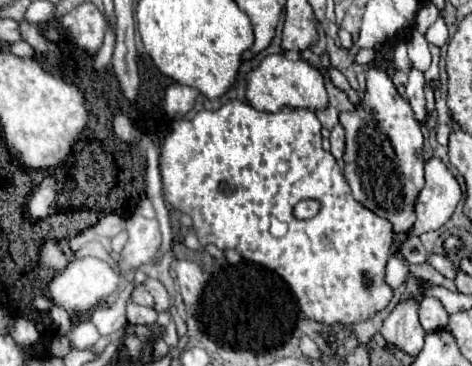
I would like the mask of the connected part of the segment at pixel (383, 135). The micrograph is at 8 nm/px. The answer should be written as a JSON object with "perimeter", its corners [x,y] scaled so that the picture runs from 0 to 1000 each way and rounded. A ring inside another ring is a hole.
{"perimeter":[[[801,186],[775,208],[775,257],[763,295],[720,311],[720,339],[733,355],[729,481],[746,514],[746,536],[784,568],[792,585],[831,607],[839,639],[873,628],[881,601],[877,557],[898,508],[898,426],[894,355],[877,328],[877,306],[831,230],[826,208]]]}

